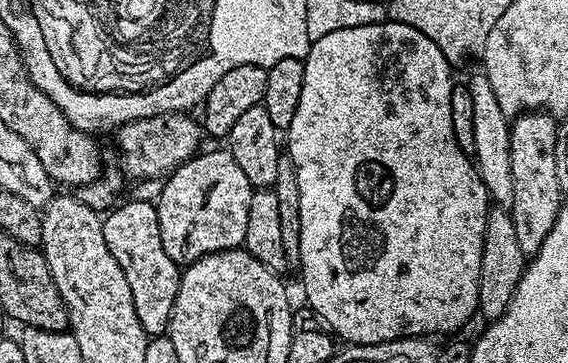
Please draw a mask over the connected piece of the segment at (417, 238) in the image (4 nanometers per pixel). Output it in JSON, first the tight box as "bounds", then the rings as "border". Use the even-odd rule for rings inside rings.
{"bounds":[288,18,492,345],"border":[[[389,18],[379,24],[353,26],[325,34],[311,43],[310,53],[306,55],[300,106],[296,106],[296,118],[292,118],[288,129],[288,155],[296,170],[296,182],[300,182],[300,258],[297,267],[302,268],[305,303],[320,314],[320,318],[332,326],[339,341],[347,345],[379,344],[405,336],[434,338],[437,332],[454,334],[457,328],[469,322],[470,315],[478,312],[484,226],[492,201],[473,159],[456,142],[456,134],[452,130],[452,90],[455,81],[450,80],[450,72],[452,66],[432,38],[424,38],[420,30]]]}

